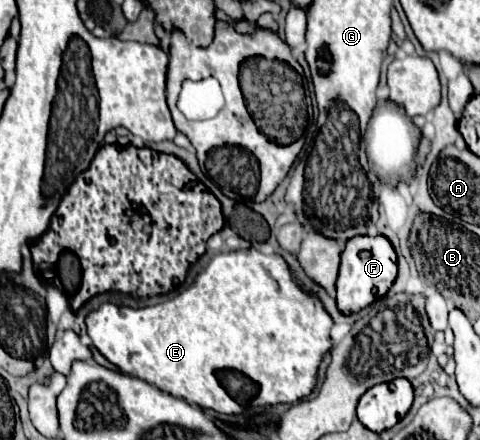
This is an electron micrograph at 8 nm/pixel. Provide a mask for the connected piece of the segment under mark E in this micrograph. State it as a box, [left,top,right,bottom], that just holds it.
[86,249,332,415]

